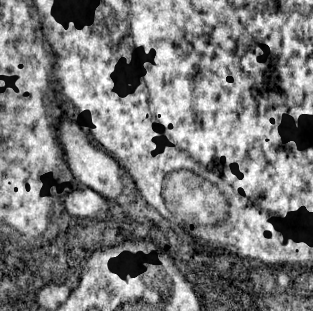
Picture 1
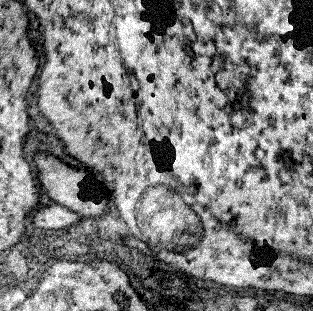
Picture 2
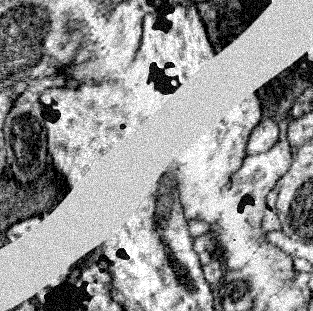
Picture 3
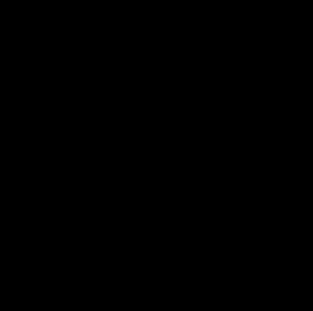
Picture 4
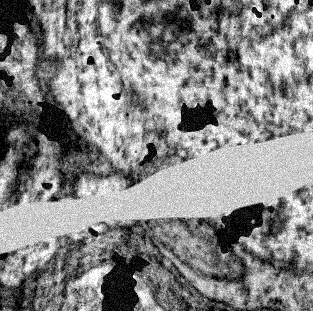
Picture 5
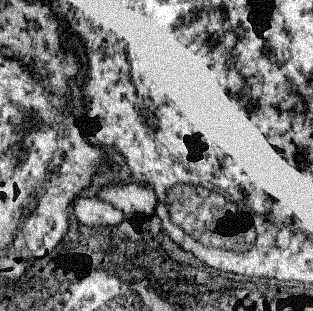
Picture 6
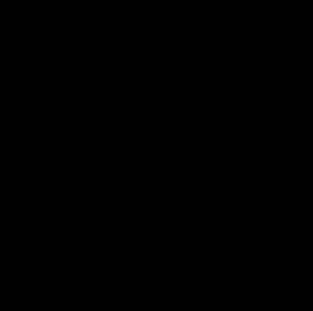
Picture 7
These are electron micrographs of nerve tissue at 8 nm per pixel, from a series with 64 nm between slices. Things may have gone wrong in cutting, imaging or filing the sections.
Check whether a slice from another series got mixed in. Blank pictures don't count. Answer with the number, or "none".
3

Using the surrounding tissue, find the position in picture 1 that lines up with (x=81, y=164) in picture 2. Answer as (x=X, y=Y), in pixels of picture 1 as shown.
(x=105, y=149)

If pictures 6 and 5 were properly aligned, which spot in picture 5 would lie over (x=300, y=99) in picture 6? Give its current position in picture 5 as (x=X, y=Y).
(x=273, y=110)

